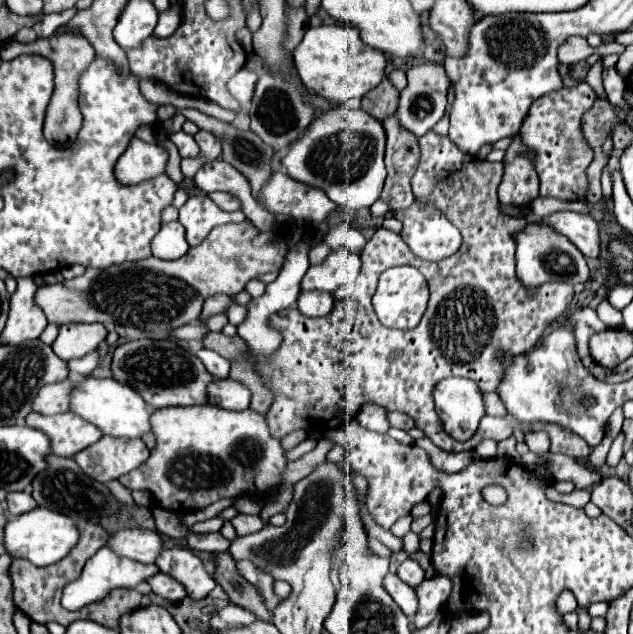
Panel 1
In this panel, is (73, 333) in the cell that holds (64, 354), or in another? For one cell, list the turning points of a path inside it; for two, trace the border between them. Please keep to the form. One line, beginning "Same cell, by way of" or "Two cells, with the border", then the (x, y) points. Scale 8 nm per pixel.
Same cell, by way of (68, 344)

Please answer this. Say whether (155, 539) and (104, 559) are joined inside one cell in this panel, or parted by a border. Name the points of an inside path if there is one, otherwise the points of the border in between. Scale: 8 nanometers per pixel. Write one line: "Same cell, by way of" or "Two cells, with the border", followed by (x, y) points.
Two cells, with the border (106, 547), (110, 548), (115, 554), (117, 554), (117, 556), (130, 558), (131, 560), (142, 562), (145, 564), (156, 563)

